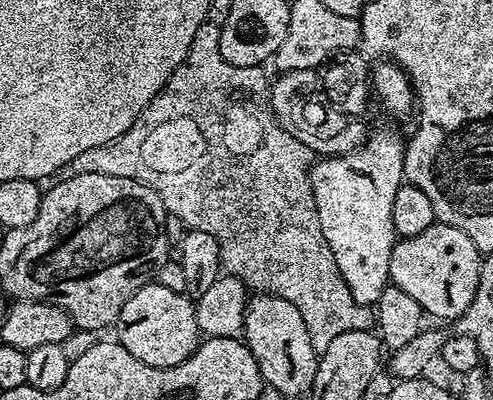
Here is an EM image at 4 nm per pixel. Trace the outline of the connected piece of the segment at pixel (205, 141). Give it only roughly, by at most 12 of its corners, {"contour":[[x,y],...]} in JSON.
{"contour":[[196,30],[72,176],[153,188],[321,354],[369,329],[324,242],[310,148]]}

